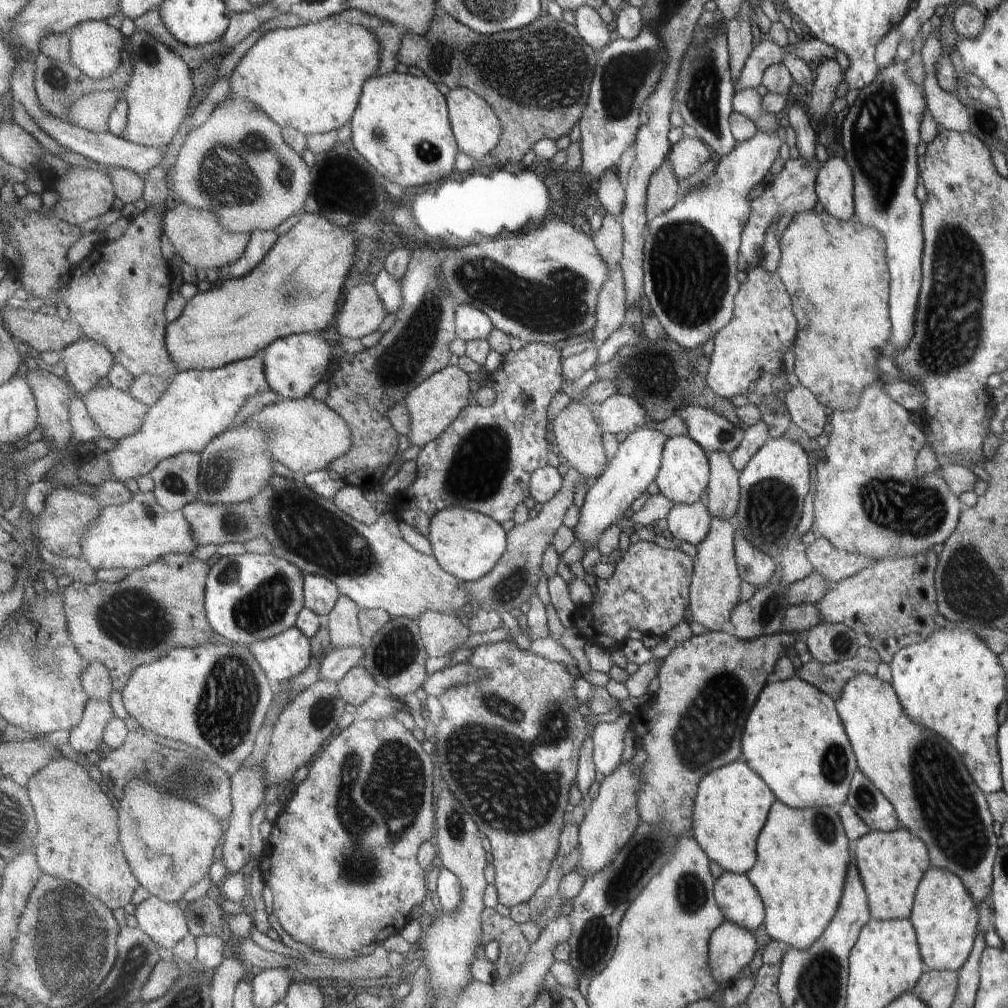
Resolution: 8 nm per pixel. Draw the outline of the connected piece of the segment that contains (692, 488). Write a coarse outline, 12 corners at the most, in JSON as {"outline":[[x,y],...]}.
{"outline":[[690,435],[665,446],[657,486],[677,504],[710,488],[706,450]]}

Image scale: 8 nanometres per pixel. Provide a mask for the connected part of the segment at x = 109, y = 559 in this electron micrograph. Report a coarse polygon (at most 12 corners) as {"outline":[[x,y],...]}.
{"outline":[[154,491],[106,507],[84,534],[98,571],[142,570],[199,547]]}

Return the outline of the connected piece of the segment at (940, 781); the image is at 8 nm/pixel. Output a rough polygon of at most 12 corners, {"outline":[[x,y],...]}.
{"outline":[[894,687],[835,706],[859,771],[979,915],[1001,841],[961,754]]}

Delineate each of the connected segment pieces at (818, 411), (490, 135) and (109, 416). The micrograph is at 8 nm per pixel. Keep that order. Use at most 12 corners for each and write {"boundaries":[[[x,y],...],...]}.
{"boundaries":[[[809,388],[783,394],[791,420],[816,440],[828,429],[829,412]],[[471,88],[447,100],[461,152],[492,156],[505,129]],[[117,386],[79,394],[98,429],[124,440],[150,406]]]}

